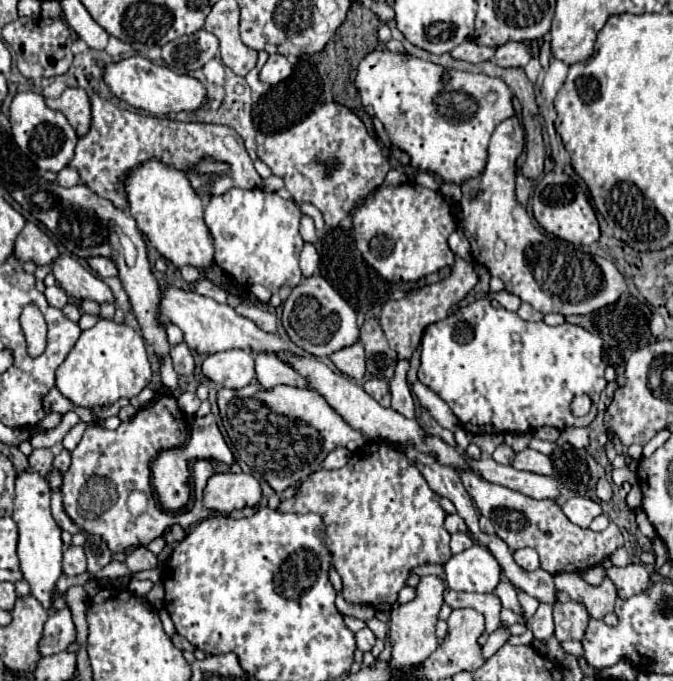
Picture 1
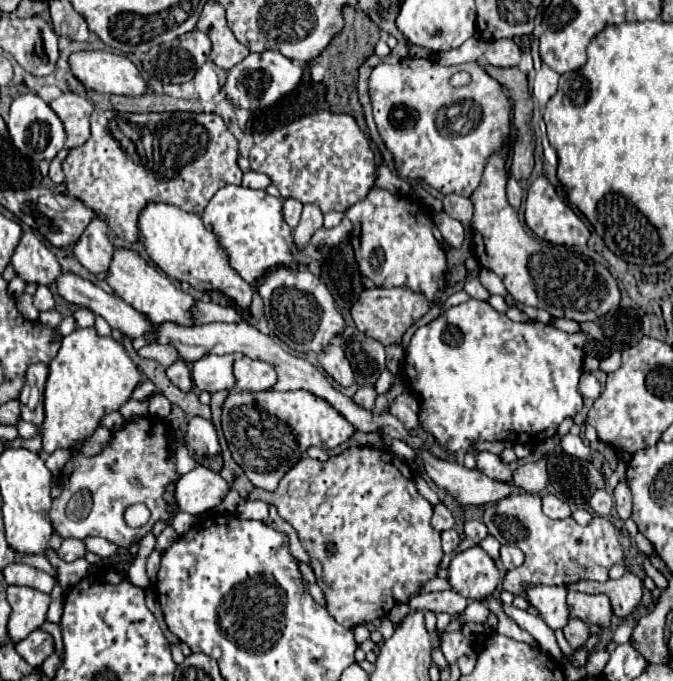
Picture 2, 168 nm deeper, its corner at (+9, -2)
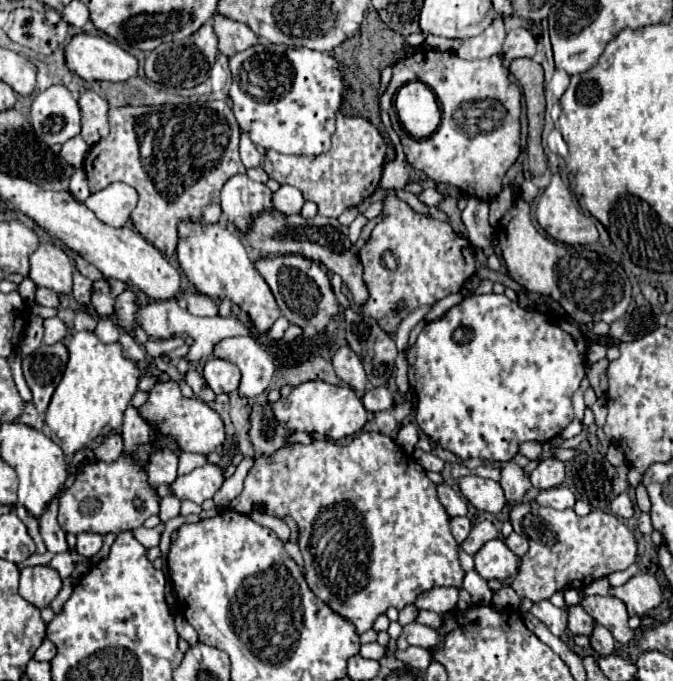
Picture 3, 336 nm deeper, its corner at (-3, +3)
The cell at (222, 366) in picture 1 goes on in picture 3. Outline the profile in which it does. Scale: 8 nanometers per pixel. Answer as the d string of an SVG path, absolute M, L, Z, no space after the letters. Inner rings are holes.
M210 357L204 365L204 379L214 393L232 393L240 385L240 369L218 357Z

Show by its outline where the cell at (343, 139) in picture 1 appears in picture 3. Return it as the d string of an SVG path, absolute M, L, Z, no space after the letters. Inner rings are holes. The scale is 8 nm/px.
M336 113L336 131L332 135L332 147L326 153L308 157L308 155L282 155L278 151L268 149L264 155L262 169L270 175L270 179L300 189L306 201L314 201L318 205L320 215L338 217L342 211L360 205L378 189L384 167L384 155L386 155L386 143L378 133L378 129L368 119L360 115L348 117Z

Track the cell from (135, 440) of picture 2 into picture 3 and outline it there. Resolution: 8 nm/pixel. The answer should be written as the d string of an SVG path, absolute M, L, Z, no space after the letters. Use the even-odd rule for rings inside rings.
M122 453L114 463L104 461L88 461L76 481L60 495L60 509L58 509L58 523L66 533L78 535L84 531L108 535L108 533L122 533L128 529L140 527L150 515L160 513L160 497L156 489L148 483L148 473L134 453ZM134 497L144 501L144 509L134 509Z

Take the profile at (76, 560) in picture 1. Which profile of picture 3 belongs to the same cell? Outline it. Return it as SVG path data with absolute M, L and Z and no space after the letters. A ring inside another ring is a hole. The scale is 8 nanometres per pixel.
M78 533L76 539L78 539L76 551L88 559L94 557L102 547L102 535L96 535L96 533Z

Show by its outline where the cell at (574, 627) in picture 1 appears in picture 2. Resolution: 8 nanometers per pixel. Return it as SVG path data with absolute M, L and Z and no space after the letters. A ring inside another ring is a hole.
M570 618L568 624L564 626L564 636L572 648L580 648L588 640L588 624L584 624L582 620Z

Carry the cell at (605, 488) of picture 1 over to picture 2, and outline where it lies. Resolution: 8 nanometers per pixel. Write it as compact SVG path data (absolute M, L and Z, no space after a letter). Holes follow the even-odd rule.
M598 490L592 500L590 500L590 506L592 510L598 514L598 516L608 516L612 506L614 506L614 498L606 492L606 490Z

